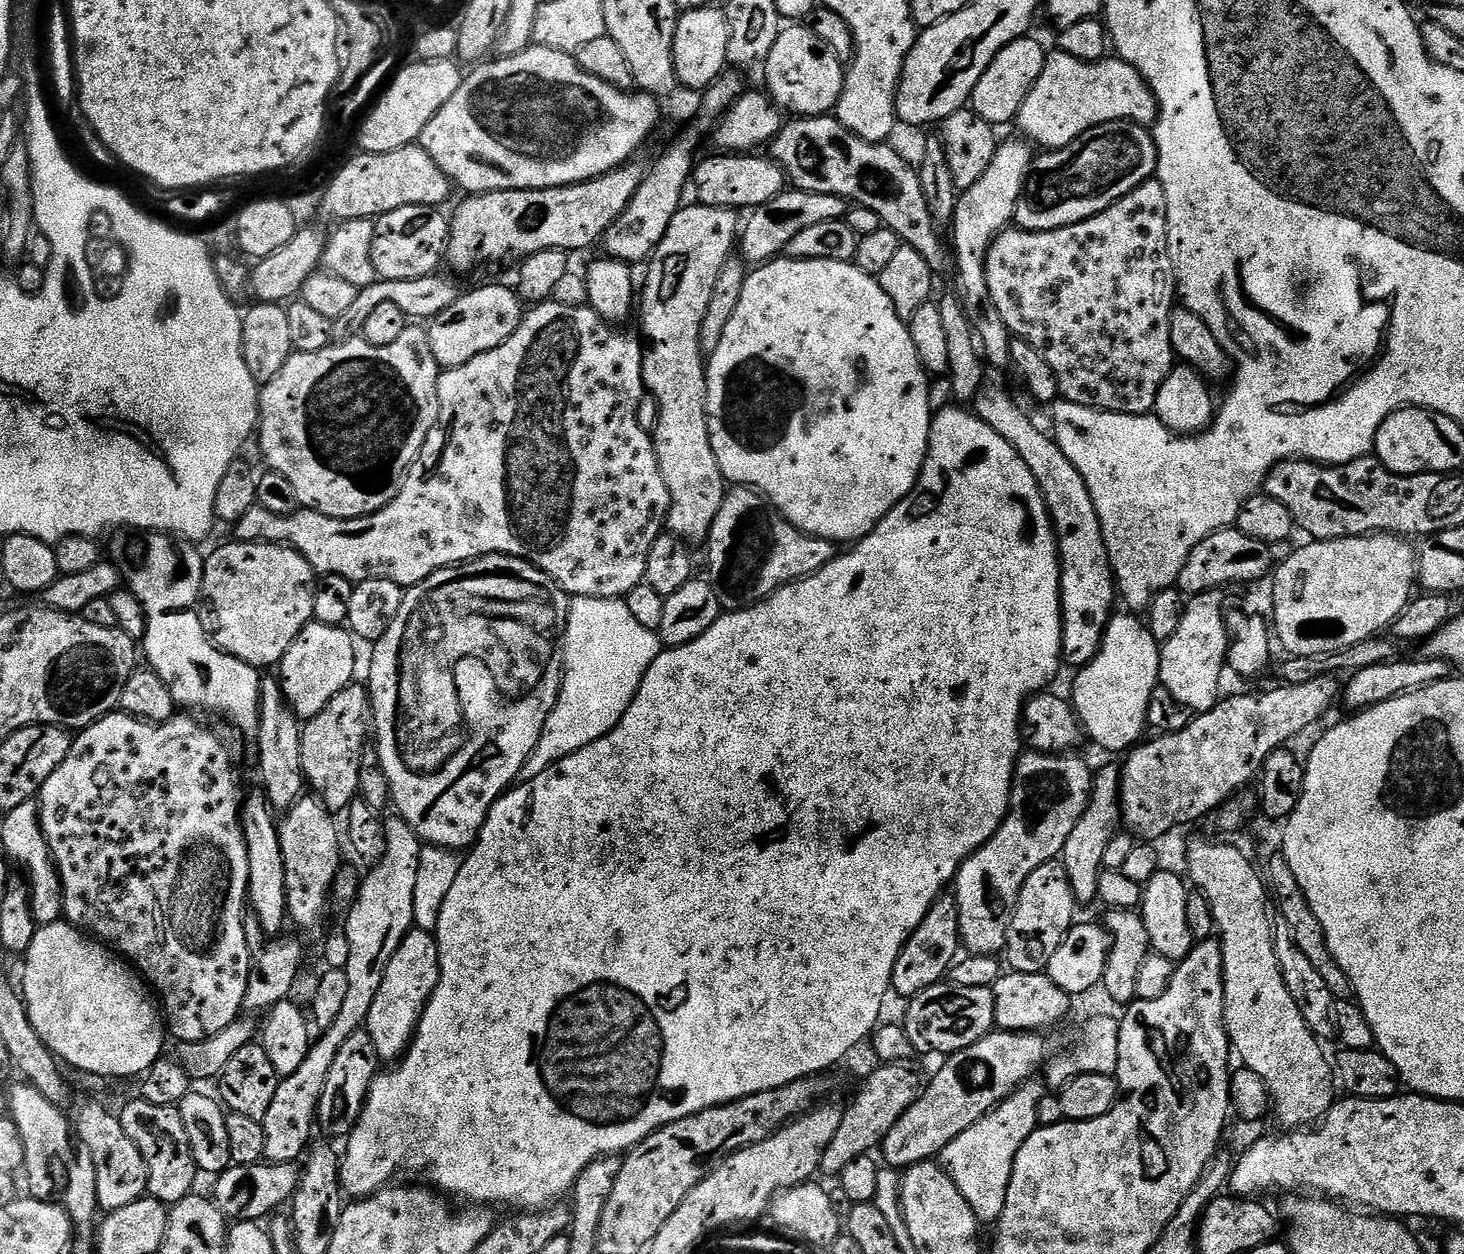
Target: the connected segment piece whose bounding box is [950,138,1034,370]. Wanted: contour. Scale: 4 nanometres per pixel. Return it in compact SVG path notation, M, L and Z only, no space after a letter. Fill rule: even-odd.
M1008 140L997 143L994 162L990 162L986 174L974 182L974 186L963 189L956 202L956 212L952 216L950 231L952 242L950 248L954 253L955 271L960 271L959 295L968 311L968 320L972 323L972 331L982 349L982 356L993 369L1004 370L1010 364L1010 335L1007 326L1002 322L1002 314L994 306L990 298L990 286L986 286L986 254L994 242L994 238L1009 227L1016 218L1016 203L1024 183L1028 180L1028 169L1034 159L1033 149L1029 141Z

